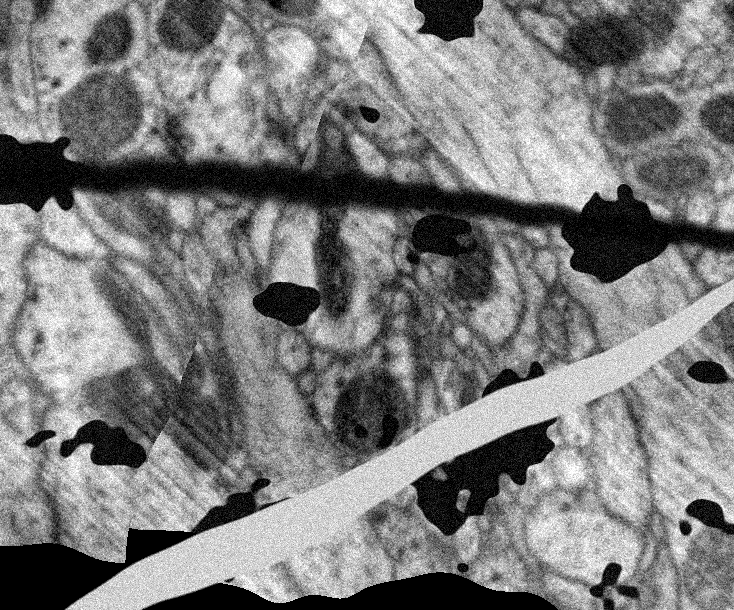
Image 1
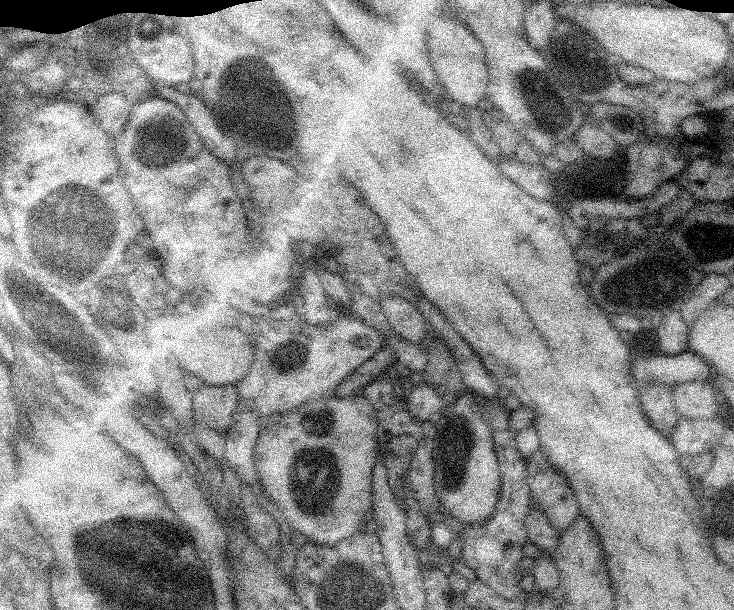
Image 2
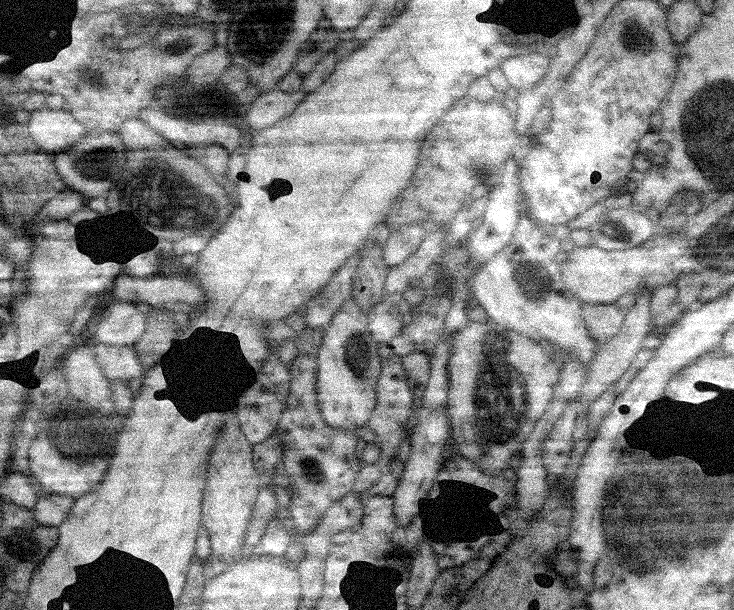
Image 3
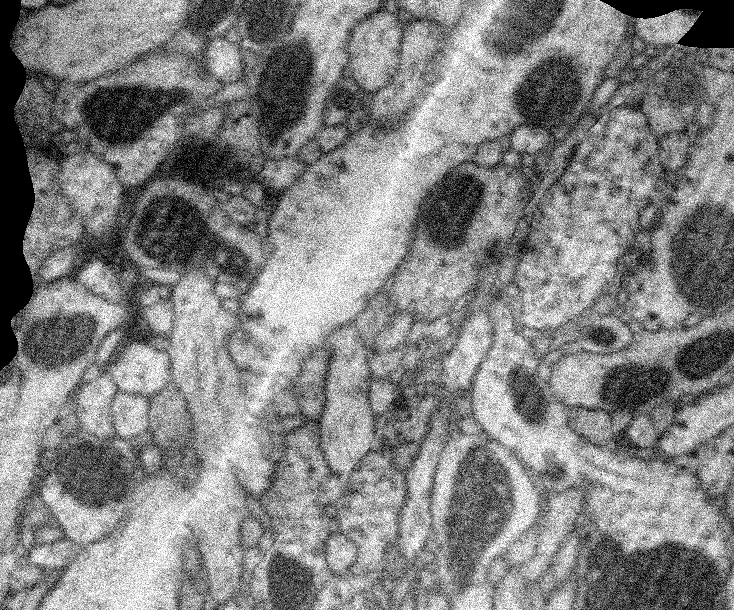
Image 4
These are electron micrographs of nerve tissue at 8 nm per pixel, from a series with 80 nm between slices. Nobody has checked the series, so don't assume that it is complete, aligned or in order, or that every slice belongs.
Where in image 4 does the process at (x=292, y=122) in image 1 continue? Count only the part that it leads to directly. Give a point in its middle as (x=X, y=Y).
(x=526, y=140)

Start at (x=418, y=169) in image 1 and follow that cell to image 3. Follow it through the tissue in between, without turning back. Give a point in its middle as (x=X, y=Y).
(x=400, y=246)

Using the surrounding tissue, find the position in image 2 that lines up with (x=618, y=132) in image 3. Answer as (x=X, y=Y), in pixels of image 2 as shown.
(x=180, y=236)

